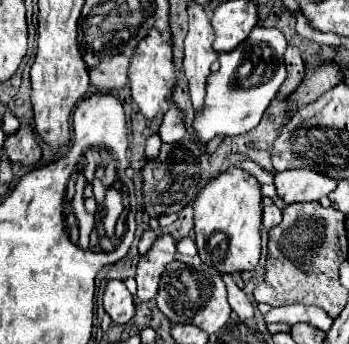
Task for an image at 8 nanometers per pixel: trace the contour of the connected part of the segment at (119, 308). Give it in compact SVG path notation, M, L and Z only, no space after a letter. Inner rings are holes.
M109 279L105 283L103 293L103 307L111 315L111 319L119 325L125 325L135 315L135 301L133 295L127 291L125 283L119 279Z

